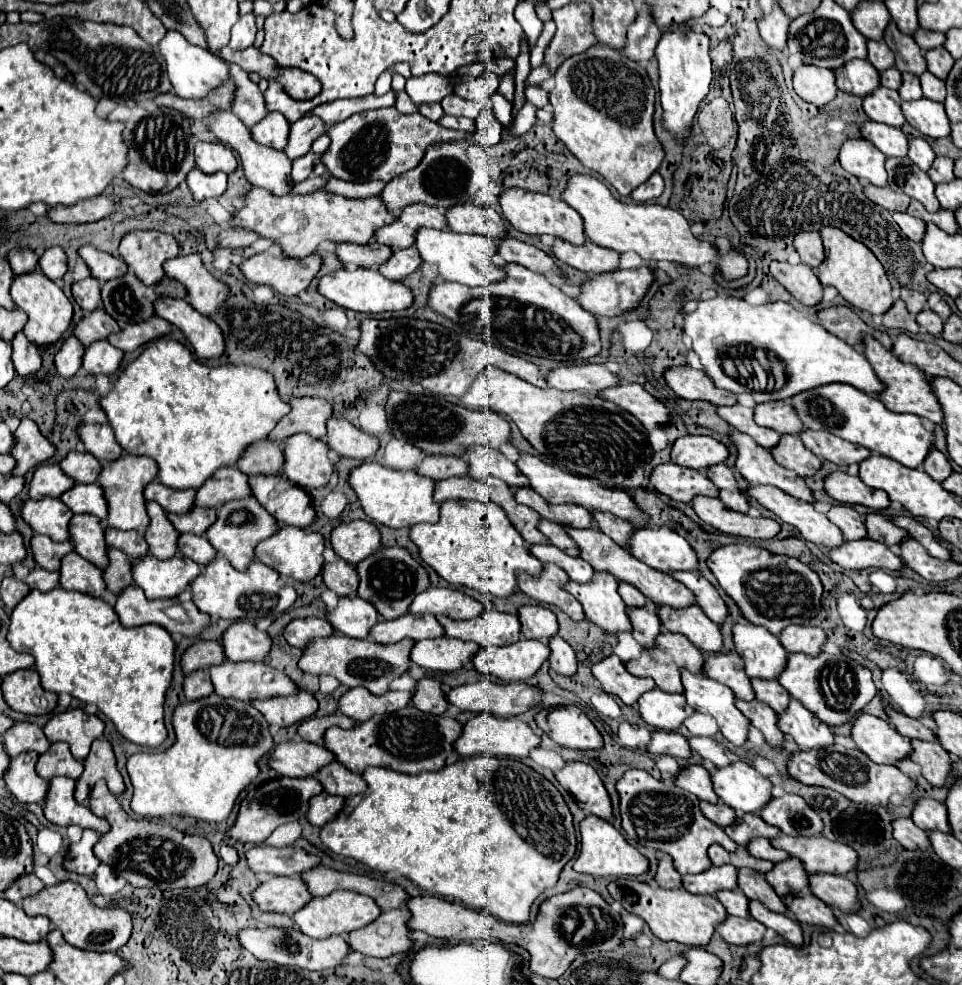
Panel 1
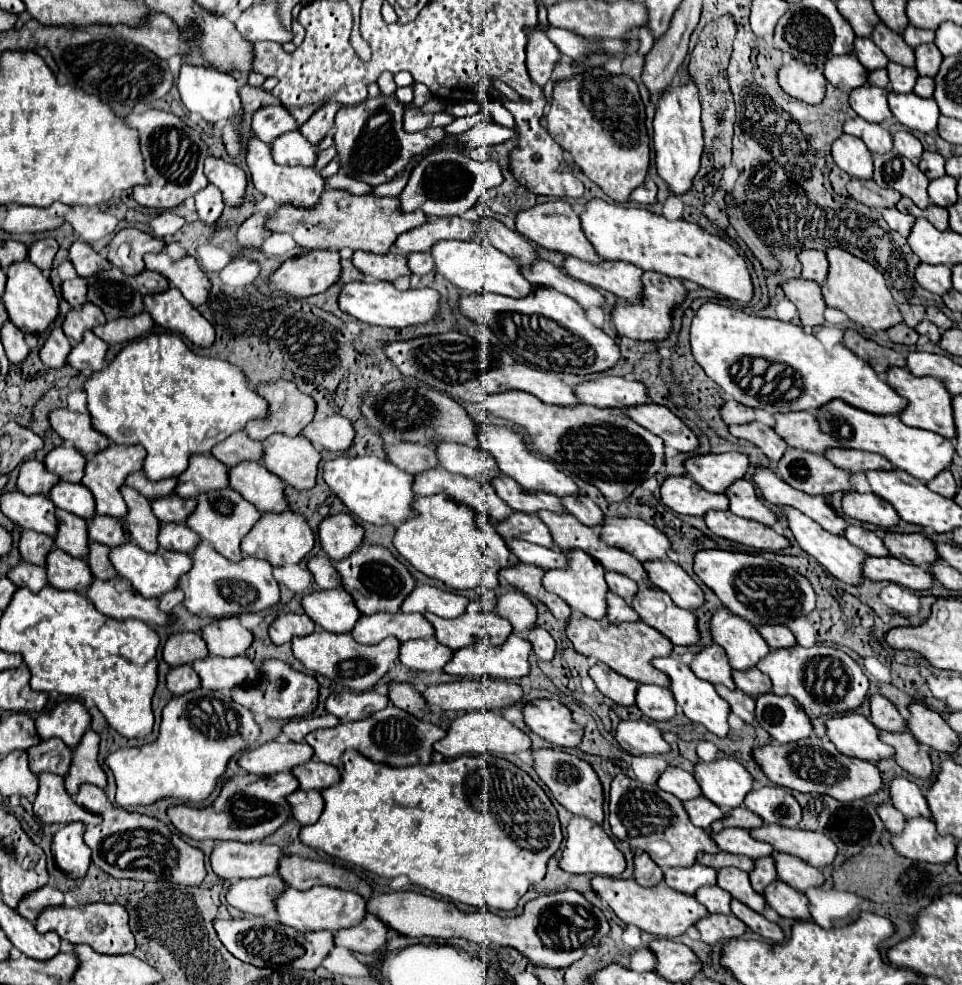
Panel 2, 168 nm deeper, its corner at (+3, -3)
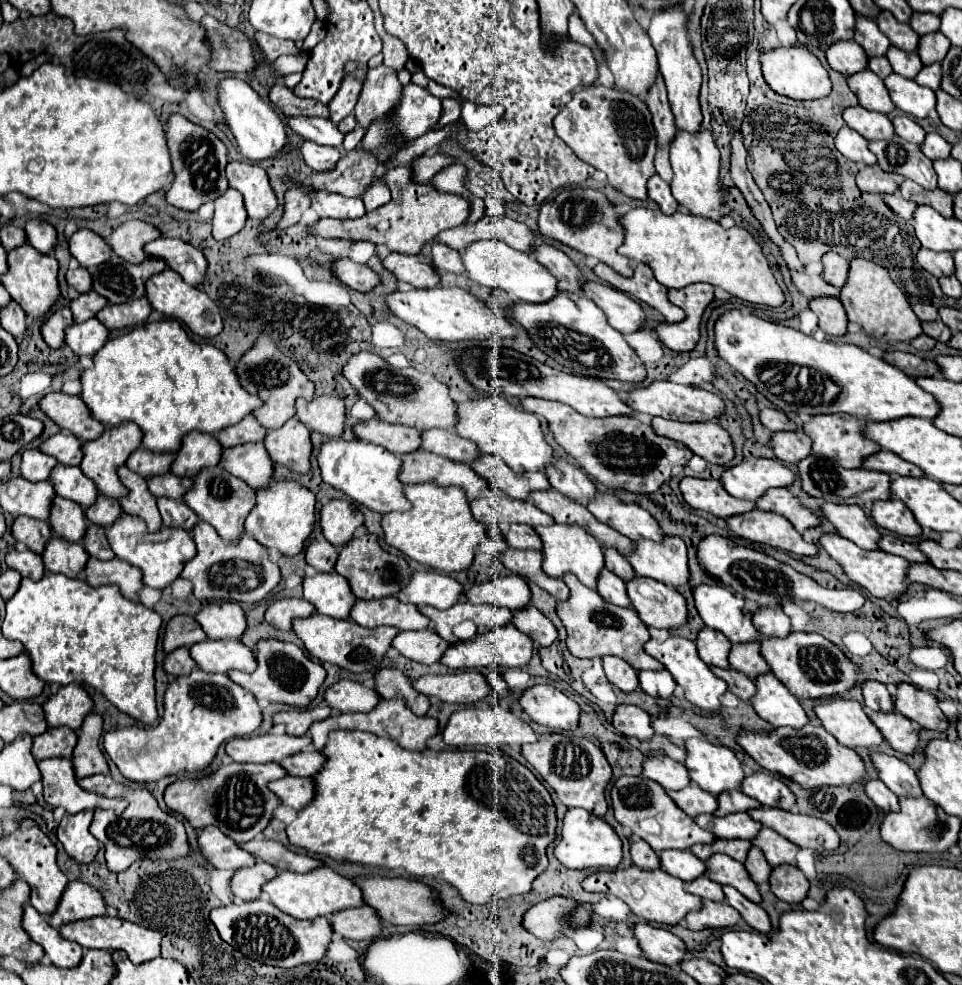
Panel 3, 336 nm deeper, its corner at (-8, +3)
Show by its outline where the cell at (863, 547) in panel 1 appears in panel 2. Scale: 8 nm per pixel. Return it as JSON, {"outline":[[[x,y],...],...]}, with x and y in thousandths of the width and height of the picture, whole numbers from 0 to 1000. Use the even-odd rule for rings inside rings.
{"outline":[[[901,565],[897,572],[897,584],[907,590],[924,590],[949,600],[962,600],[970,596],[970,584],[953,574],[939,572],[930,565]]]}

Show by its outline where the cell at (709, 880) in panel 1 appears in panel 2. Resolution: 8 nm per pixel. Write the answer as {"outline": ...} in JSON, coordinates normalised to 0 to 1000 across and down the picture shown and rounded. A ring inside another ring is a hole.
{"outline":[[[718,878],[718,880],[698,880],[689,884],[689,894],[700,901],[702,905],[722,909],[722,905],[731,898],[745,896],[745,884],[733,878]]]}

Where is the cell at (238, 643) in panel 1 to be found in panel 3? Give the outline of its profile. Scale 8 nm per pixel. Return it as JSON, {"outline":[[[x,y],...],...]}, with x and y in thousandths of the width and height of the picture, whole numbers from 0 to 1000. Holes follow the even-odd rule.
{"outline":[[[218,612],[206,624],[216,649],[249,649],[256,639],[256,624],[247,612]]]}

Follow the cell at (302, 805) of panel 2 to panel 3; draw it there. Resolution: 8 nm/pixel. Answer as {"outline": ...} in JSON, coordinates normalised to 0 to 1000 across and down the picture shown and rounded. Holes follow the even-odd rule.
{"outline":[[[295,789],[291,793],[285,793],[279,797],[295,817],[306,819],[308,823],[314,823],[328,807],[328,797],[324,789]]]}

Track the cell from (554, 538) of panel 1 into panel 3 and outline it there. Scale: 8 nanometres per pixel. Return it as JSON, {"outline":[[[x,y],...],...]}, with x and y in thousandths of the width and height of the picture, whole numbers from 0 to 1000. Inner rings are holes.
{"outline":[[[507,501],[489,511],[491,523],[505,535],[520,535],[526,539],[532,531],[545,531],[551,535],[574,533],[576,527],[561,519],[553,509],[536,509],[524,501]]]}

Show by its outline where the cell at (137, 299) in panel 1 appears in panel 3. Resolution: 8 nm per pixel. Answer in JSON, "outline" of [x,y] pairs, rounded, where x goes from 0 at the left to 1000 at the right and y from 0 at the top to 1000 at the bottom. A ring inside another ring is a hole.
{"outline":[[[116,259],[114,265],[98,273],[96,293],[121,310],[141,306],[152,299],[152,285],[170,273],[173,267],[166,263],[152,261],[146,269],[137,269],[123,259]]]}

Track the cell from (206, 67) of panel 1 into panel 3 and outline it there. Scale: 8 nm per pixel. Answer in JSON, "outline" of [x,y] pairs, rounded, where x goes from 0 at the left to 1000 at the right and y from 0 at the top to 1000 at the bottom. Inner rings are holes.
{"outline":[[[245,78],[229,80],[225,86],[225,103],[233,115],[235,127],[245,139],[247,153],[252,155],[252,159],[260,163],[270,163],[270,161],[285,159],[293,153],[297,145],[297,127],[293,125],[289,115],[283,111],[283,107],[272,103],[270,96],[256,82]]]}

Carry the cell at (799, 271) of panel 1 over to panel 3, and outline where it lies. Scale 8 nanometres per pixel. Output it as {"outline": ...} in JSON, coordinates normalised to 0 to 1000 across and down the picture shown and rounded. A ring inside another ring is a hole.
{"outline":[[[846,302],[842,304],[842,314],[850,320],[850,330],[861,340],[879,338],[879,318],[871,302]]]}

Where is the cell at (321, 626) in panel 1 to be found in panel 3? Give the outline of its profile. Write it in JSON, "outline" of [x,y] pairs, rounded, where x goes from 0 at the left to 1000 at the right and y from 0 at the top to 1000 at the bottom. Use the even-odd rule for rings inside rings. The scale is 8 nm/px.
{"outline":[[[291,608],[277,620],[277,630],[287,639],[301,641],[304,630],[310,626],[322,626],[328,618],[318,608]]]}

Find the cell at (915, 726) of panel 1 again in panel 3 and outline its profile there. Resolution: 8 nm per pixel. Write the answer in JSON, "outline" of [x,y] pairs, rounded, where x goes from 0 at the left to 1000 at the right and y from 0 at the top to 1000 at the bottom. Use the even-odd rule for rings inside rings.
{"outline":[[[898,691],[898,716],[909,722],[929,722],[929,708],[923,704],[923,697],[913,691]]]}

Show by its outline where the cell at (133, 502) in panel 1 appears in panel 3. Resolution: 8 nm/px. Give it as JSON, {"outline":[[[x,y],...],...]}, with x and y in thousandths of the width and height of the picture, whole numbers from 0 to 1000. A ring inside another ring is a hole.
{"outline":[[[125,431],[125,434],[110,434],[108,442],[98,446],[98,448],[91,448],[87,450],[87,466],[83,470],[83,476],[89,484],[94,484],[102,498],[114,507],[127,507],[133,503],[133,496],[125,490],[125,484],[123,484],[123,474],[131,472],[133,464],[143,458],[148,454],[148,444],[150,440],[146,440],[146,434],[143,431]]]}

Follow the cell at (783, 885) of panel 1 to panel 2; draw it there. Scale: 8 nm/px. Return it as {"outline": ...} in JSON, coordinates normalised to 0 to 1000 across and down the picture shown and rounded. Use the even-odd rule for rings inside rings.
{"outline":[[[791,870],[791,872],[785,872],[785,880],[783,884],[779,886],[779,894],[783,894],[783,903],[787,907],[793,907],[793,903],[808,892],[808,886],[806,886],[806,878],[804,878],[804,872],[801,870]]]}

